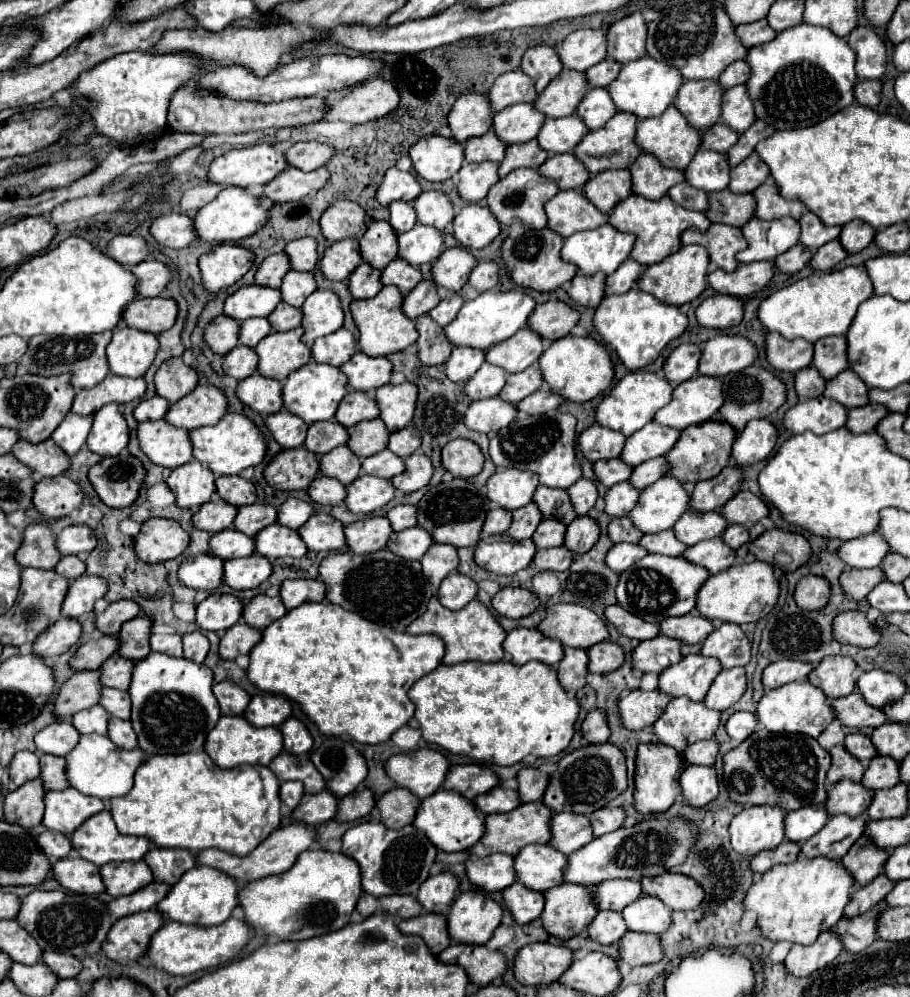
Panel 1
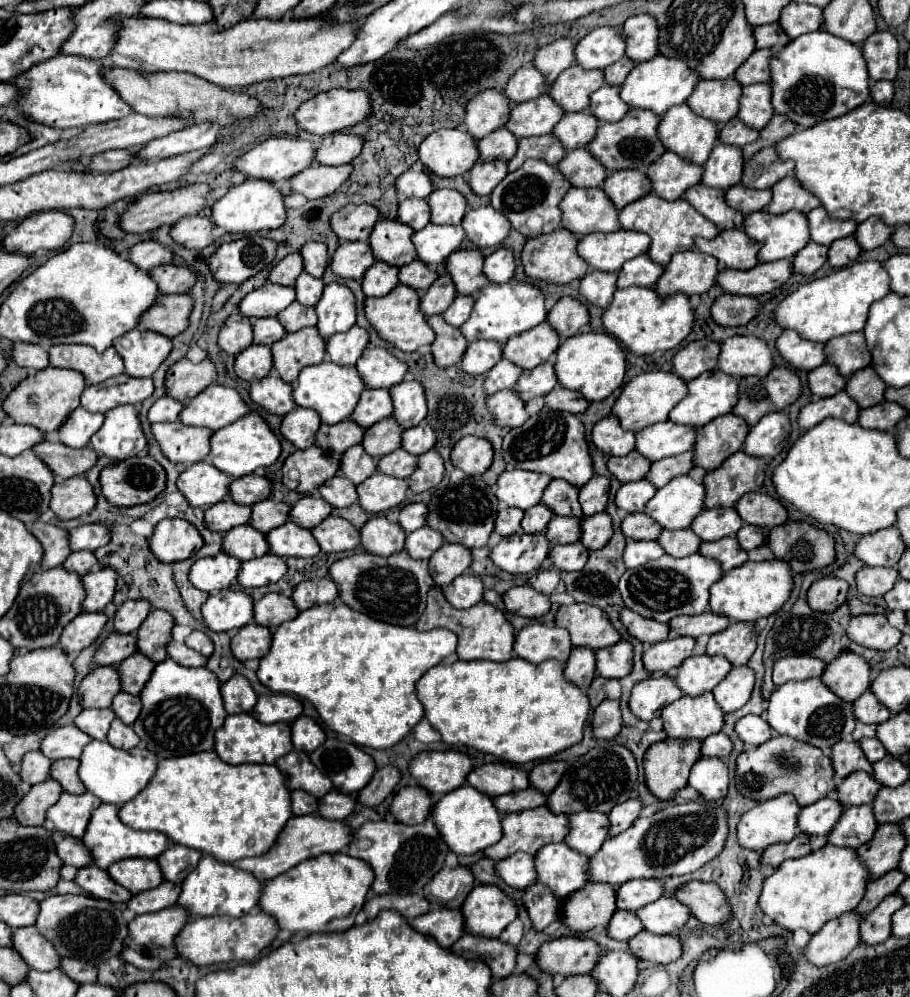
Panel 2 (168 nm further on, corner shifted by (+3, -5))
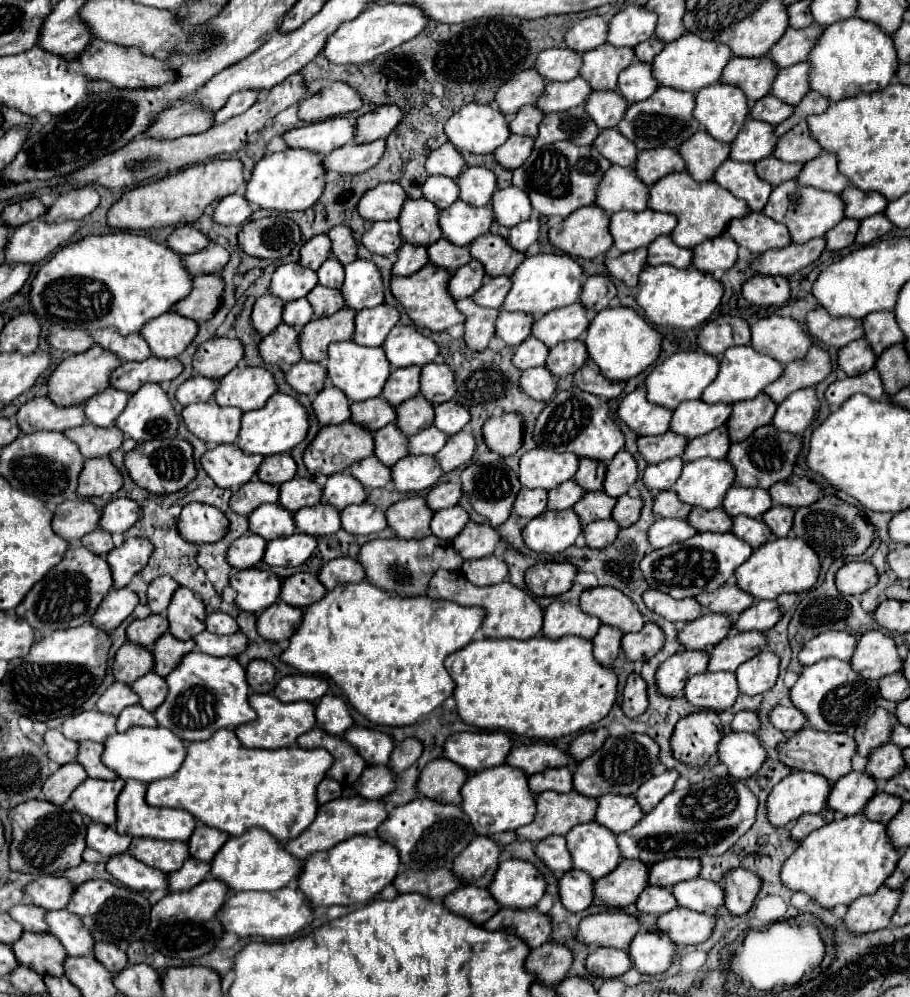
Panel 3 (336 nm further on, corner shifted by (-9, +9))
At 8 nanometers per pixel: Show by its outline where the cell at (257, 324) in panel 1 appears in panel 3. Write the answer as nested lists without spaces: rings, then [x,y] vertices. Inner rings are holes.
[[[299,298],[299,300],[291,300],[285,304],[283,310],[283,322],[295,326],[295,328],[303,328],[307,322],[313,320],[313,308],[309,304],[307,298]]]

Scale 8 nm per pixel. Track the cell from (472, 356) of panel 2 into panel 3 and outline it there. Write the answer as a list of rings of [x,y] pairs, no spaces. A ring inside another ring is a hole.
[[[501,312],[497,318],[497,336],[507,346],[519,346],[529,334],[535,318],[525,312]]]

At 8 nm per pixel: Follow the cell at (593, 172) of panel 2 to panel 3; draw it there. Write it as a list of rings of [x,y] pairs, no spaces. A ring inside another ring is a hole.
[[[617,128],[601,130],[593,146],[611,162],[619,166],[633,166],[637,162],[637,146],[631,140],[625,140]]]

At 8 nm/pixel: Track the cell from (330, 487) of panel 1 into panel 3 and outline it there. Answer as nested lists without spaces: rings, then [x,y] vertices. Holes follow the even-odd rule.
[[[369,456],[357,464],[351,466],[349,470],[365,488],[383,488],[391,482],[391,468],[381,464],[375,456]]]

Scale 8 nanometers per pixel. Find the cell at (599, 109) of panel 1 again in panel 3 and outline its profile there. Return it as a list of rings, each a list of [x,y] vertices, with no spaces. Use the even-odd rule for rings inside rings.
[[[633,62],[629,68],[625,68],[619,76],[619,92],[629,102],[641,102],[647,100],[657,90],[657,80],[653,78],[651,64],[645,62]]]

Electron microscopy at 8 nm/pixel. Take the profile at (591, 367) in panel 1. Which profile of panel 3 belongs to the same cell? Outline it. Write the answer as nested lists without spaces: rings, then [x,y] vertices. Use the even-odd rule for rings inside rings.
[[[605,308],[591,320],[585,336],[589,358],[609,380],[629,380],[651,366],[661,354],[661,334],[633,308]]]

